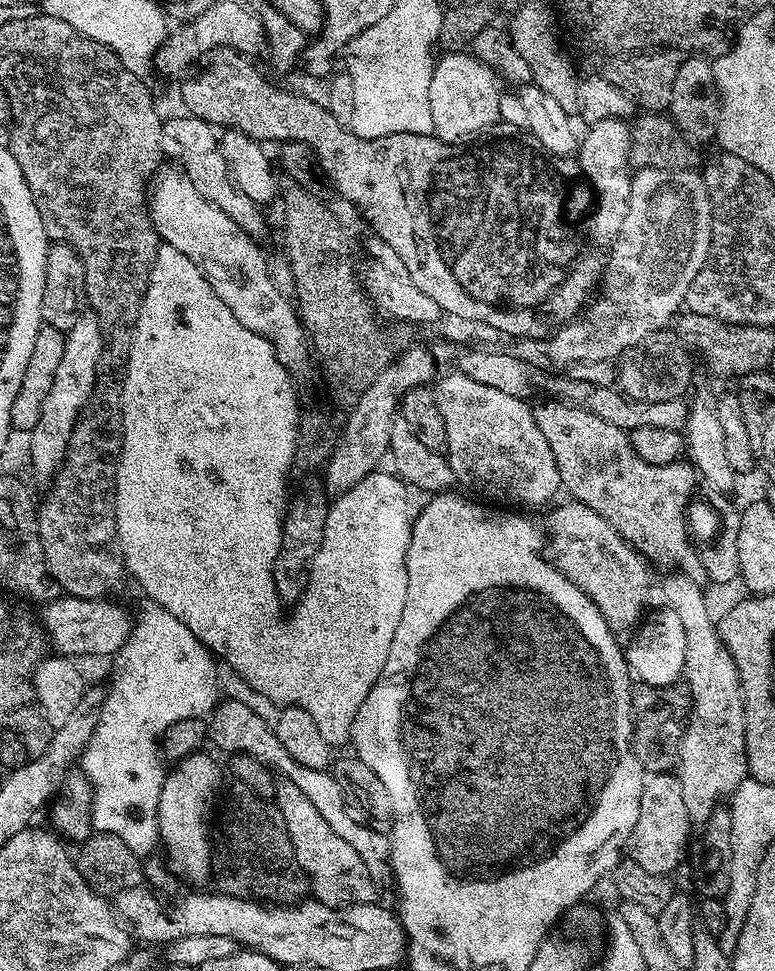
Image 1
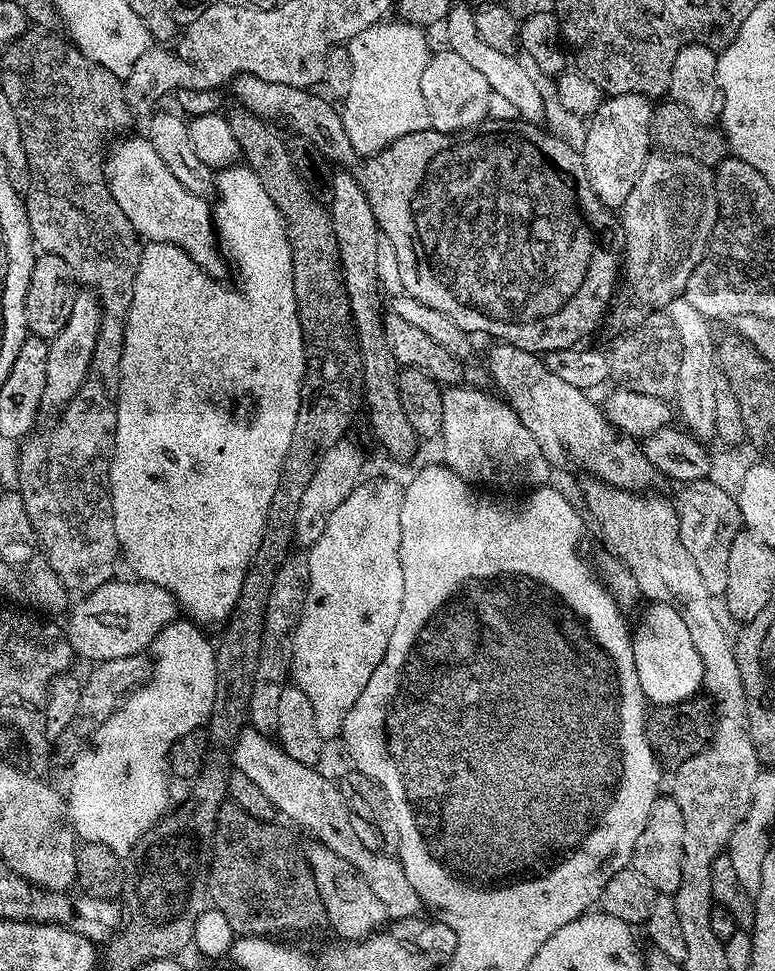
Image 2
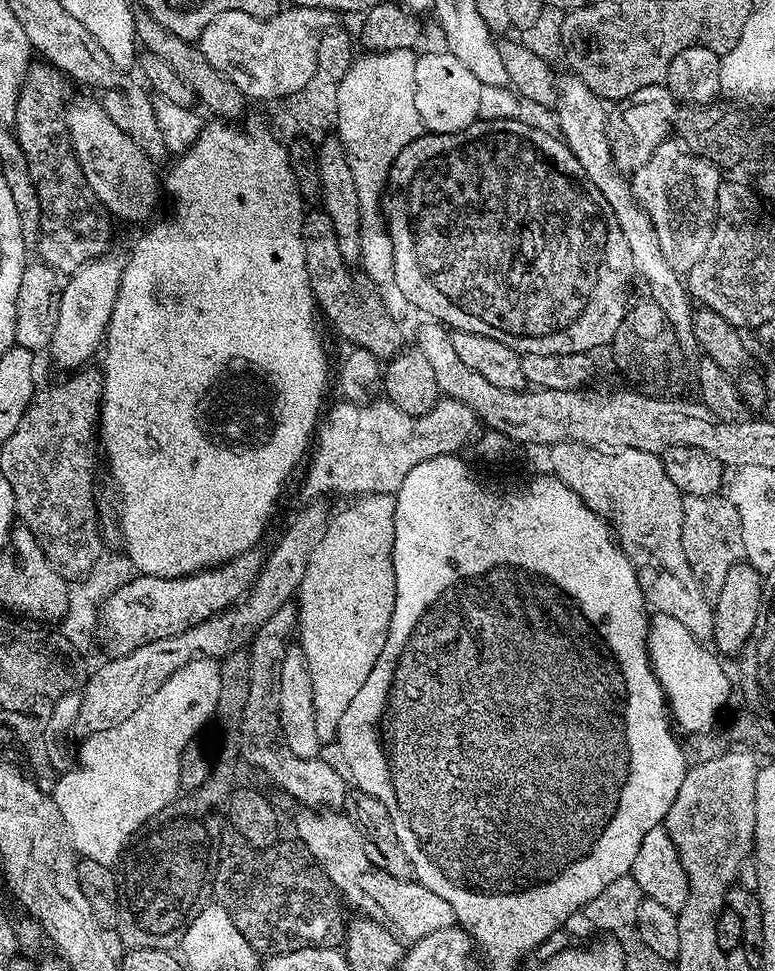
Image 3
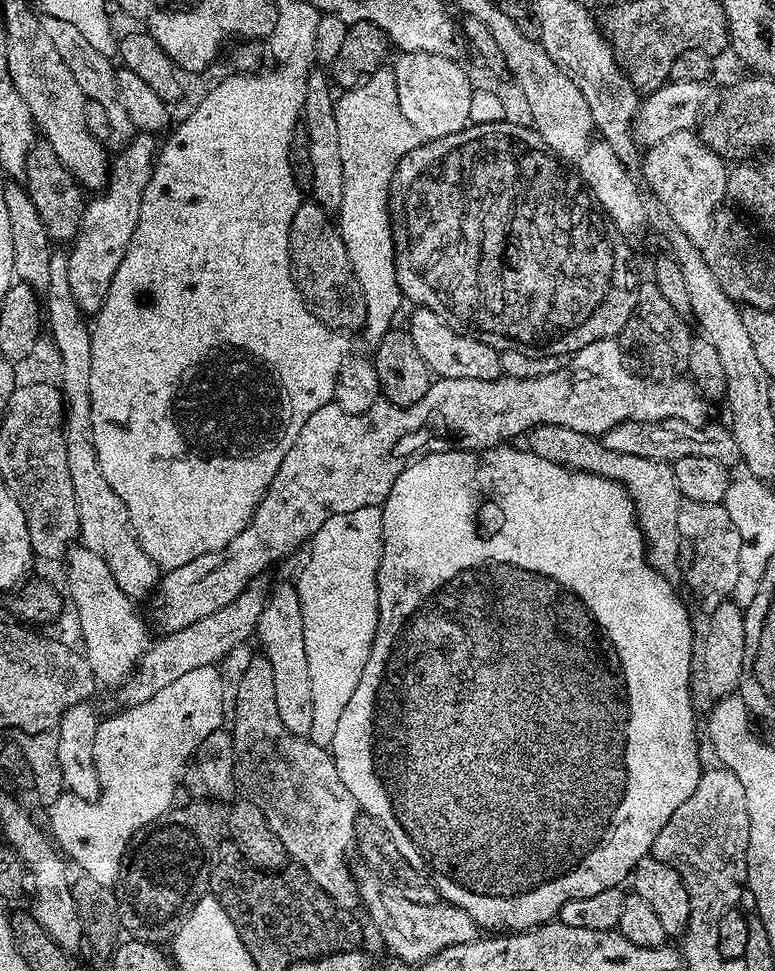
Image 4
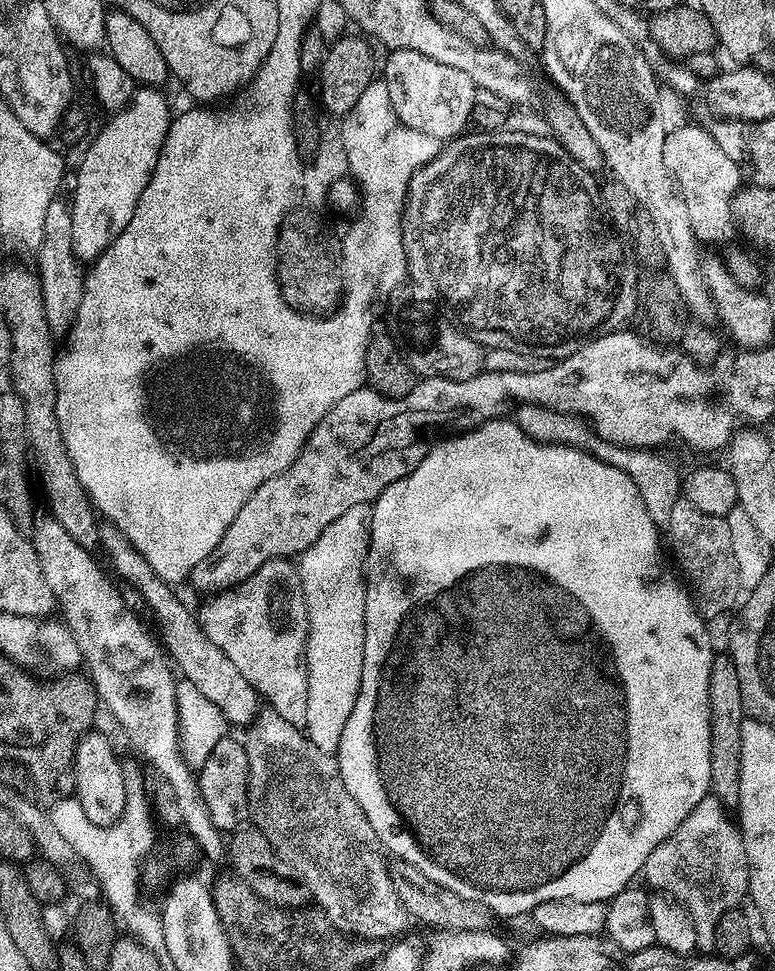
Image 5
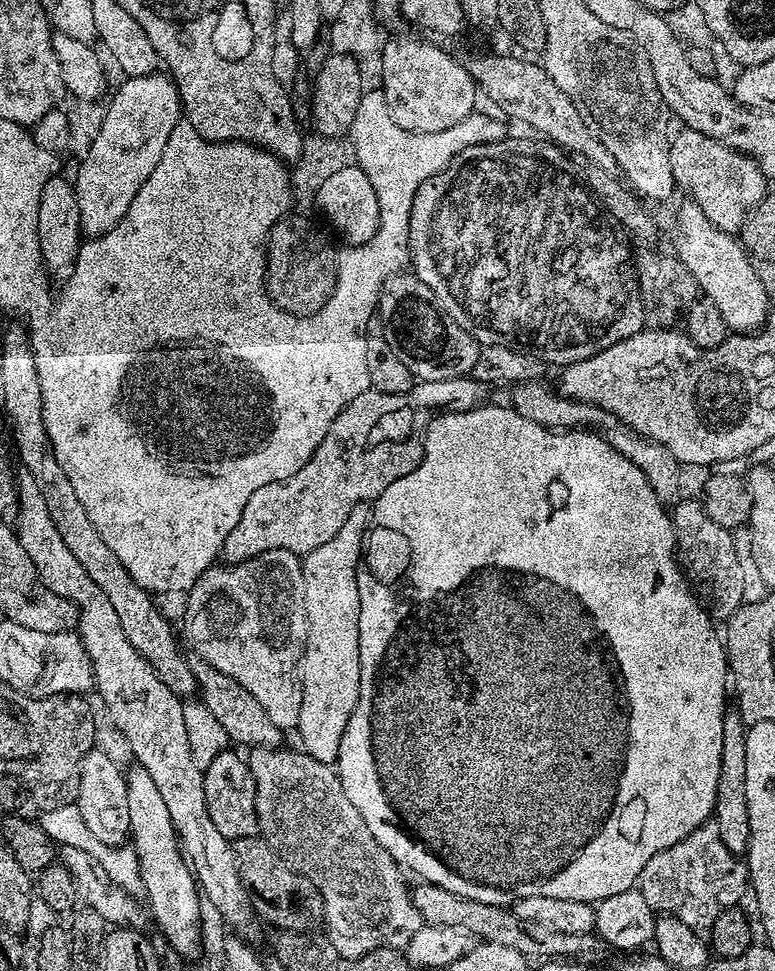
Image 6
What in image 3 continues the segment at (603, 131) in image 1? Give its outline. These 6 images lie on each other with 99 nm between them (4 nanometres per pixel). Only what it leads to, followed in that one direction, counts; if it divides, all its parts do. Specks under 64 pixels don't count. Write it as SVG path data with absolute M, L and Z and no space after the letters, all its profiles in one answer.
M664 84L642 86L642 90L634 90L634 94L611 105L607 113L608 136L617 170L623 174L638 171L646 158L650 158L650 154L658 150L660 143L669 139L674 128L677 107L676 97Z

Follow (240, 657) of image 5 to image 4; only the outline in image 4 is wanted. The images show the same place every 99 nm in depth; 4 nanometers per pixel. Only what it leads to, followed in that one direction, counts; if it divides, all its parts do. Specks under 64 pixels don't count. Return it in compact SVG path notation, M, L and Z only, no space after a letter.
M295 583L280 584L275 588L276 585L269 591L254 636L257 641L260 639L259 651L271 662L274 670L274 694L282 726L286 726L290 734L307 738L314 719L314 694L310 694L310 673L302 634L302 606Z

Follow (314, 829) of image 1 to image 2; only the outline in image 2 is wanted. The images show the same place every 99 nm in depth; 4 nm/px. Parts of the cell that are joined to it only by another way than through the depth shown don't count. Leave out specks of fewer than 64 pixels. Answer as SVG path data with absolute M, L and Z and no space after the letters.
M312 842L309 845L306 848L308 865L314 874L314 882L318 882L327 927L332 927L344 942L361 942L381 931L389 923L390 917L386 906L382 906L374 890L370 890L366 878L362 878L362 874L350 866L346 858L334 854L325 844Z

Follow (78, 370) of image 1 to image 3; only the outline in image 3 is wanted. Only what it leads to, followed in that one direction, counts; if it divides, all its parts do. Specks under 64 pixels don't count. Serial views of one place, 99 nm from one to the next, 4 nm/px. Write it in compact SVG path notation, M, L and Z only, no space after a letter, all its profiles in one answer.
M109 250L83 264L63 281L58 302L58 326L54 326L50 345L52 360L58 367L79 370L91 361L88 359L95 352L97 355L101 351L127 262L128 257L123 251Z

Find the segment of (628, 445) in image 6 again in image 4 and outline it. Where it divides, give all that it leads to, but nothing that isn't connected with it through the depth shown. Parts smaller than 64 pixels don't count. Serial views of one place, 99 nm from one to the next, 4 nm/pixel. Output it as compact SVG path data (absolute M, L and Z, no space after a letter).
M537 424L527 433L527 451L538 454L538 458L546 458L546 462L562 464L565 468L589 472L607 480L613 480L628 491L632 504L636 507L636 521L640 524L640 532L644 535L644 546L648 553L648 565L663 576L676 578L680 576L680 551L678 550L678 510L682 497L678 490L678 482L674 482L671 463L650 458L638 458L634 454L618 454L618 450L606 450L603 439L587 436L578 430L570 430L570 426L554 426L553 424Z

